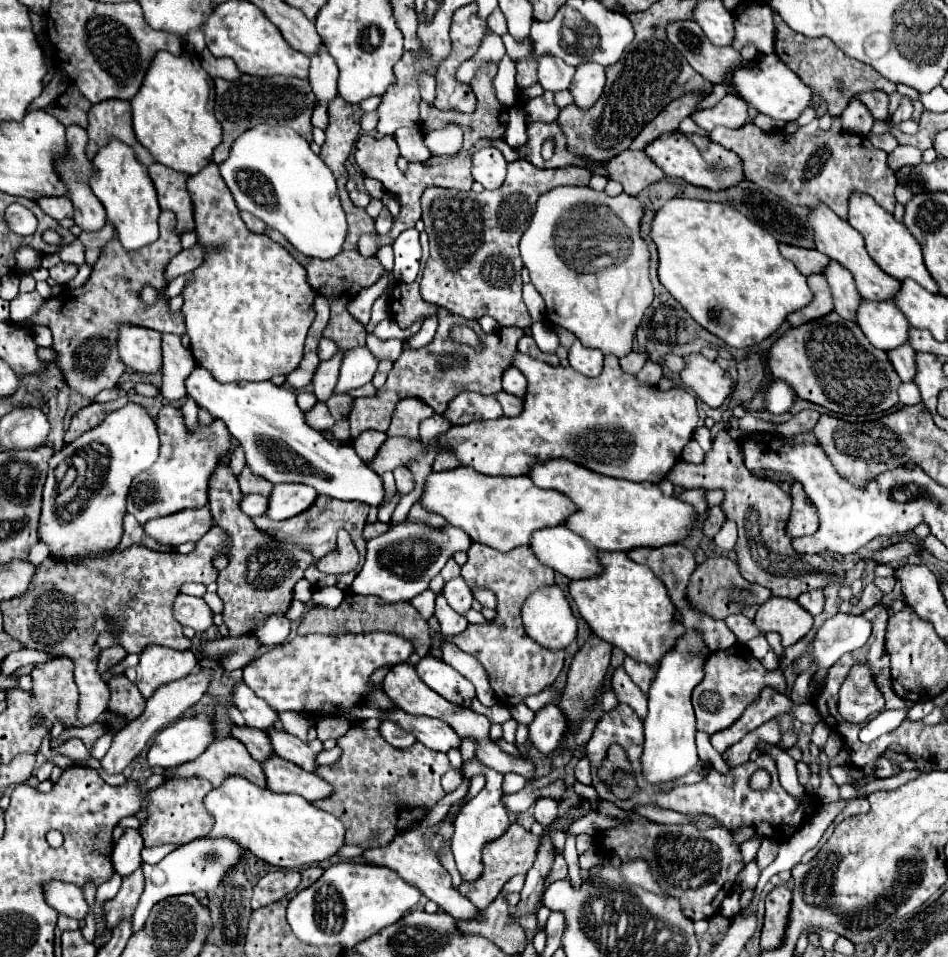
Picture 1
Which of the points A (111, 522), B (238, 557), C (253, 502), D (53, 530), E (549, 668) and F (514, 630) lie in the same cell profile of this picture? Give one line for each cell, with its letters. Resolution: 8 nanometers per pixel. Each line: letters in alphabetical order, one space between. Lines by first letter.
A D
B
C
E F

